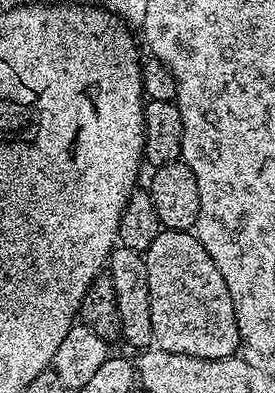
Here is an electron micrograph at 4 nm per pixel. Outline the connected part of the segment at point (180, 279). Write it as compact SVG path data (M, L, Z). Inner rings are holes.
M162 229L161 234L151 240L151 248L143 253L147 264L147 284L151 288L151 328L156 349L212 362L234 357L238 353L237 346L240 347L242 341L239 324L235 324L231 292L227 292L227 283L223 281L219 268L215 268L215 260L207 256L207 248L199 244L196 233Z

